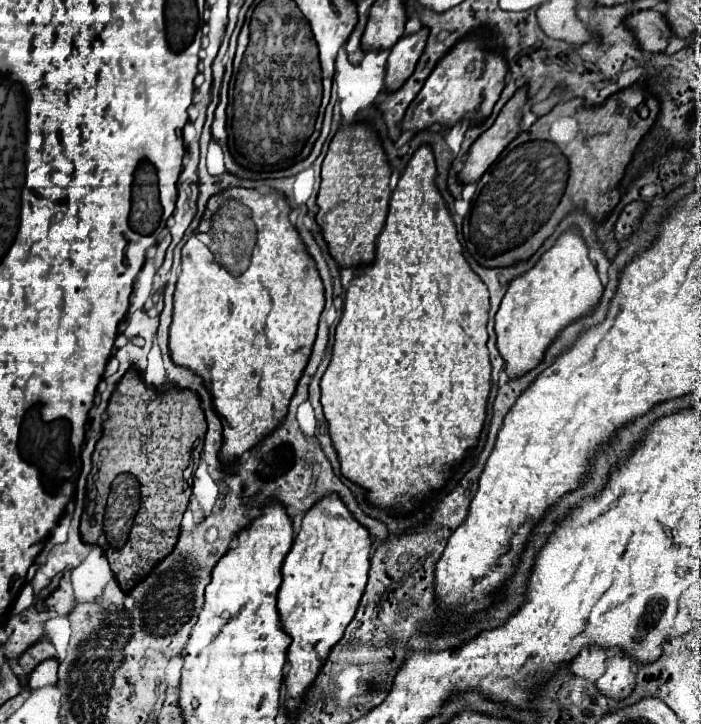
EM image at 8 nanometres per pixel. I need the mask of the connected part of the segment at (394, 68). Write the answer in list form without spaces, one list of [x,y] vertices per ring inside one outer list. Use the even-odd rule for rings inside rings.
[[[422,28],[420,32],[412,36],[404,36],[390,50],[388,66],[386,66],[386,80],[384,80],[384,86],[388,92],[394,92],[396,88],[400,88],[400,84],[404,84],[404,80],[408,80],[408,76],[412,76],[416,62],[424,50],[426,38],[428,38],[428,28]]]

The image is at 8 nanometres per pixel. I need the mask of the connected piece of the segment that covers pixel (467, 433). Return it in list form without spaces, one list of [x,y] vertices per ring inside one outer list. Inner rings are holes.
[[[422,146],[408,162],[404,174],[398,180],[396,190],[392,192],[386,226],[380,232],[378,242],[376,242],[376,262],[372,266],[364,266],[354,272],[354,278],[352,278],[350,288],[344,298],[344,312],[342,312],[340,324],[336,328],[332,360],[330,360],[330,366],[320,382],[324,416],[328,422],[332,446],[340,460],[340,472],[350,482],[354,482],[356,486],[366,490],[366,500],[372,506],[388,510],[394,516],[414,512],[420,504],[424,504],[434,490],[440,490],[446,484],[446,480],[452,476],[454,468],[458,468],[466,460],[468,452],[472,448],[476,448],[478,436],[486,422],[486,404],[488,404],[488,396],[490,396],[490,370],[492,368],[490,368],[490,358],[488,358],[488,348],[486,348],[486,340],[488,340],[486,322],[488,322],[488,310],[490,310],[488,288],[472,272],[472,268],[468,266],[468,262],[462,256],[462,246],[456,238],[456,226],[452,222],[452,216],[450,216],[438,188],[434,186],[434,178],[436,178],[436,164],[434,164],[432,150],[428,146],[426,148]]]

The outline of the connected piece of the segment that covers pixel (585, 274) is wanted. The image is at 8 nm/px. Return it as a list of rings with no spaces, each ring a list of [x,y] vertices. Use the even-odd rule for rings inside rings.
[[[570,230],[562,234],[532,270],[512,280],[496,314],[496,348],[504,360],[508,378],[522,376],[536,368],[542,362],[546,348],[566,326],[594,312],[602,292],[604,286],[588,258],[588,246],[580,232]]]

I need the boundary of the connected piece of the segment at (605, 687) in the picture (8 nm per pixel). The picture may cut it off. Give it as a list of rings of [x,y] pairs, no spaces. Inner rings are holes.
[[[616,654],[608,658],[608,670],[606,674],[598,680],[598,690],[614,700],[624,700],[632,694],[636,686],[636,674],[632,670],[632,660],[626,654]]]

